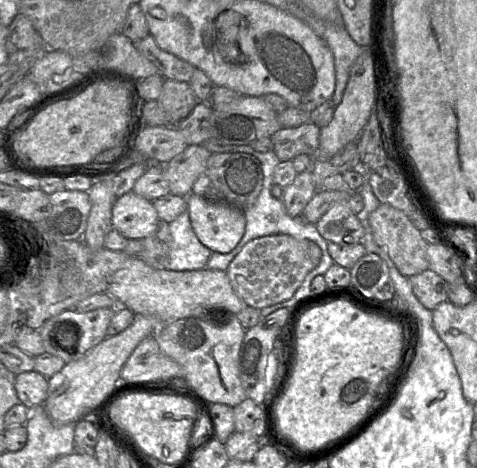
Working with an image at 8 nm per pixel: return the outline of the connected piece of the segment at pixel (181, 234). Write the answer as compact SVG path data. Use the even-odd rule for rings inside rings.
M188 208L169 223L170 250L166 258L160 258L159 268L171 271L193 271L206 268L212 254L203 245L190 222Z

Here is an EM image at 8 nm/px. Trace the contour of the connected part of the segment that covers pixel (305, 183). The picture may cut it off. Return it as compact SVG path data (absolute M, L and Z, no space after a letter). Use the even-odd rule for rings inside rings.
M311 171L298 173L294 182L283 191L282 202L286 213L292 218L301 216L316 192L317 187Z

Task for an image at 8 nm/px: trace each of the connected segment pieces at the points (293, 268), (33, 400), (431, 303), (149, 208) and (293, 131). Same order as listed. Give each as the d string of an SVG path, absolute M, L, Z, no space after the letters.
M275 234L248 242L226 272L235 293L247 305L261 309L290 299L307 274L319 265L321 258L322 251L316 243L287 234Z
M35 371L22 372L15 377L15 390L20 402L31 410L43 407L48 393L48 378Z
M429 269L408 278L414 294L427 309L433 311L448 300L447 282L434 271Z
M127 192L112 207L112 227L127 239L144 239L153 235L160 219L151 200Z
M311 122L281 128L270 137L273 151L280 161L292 161L300 154L313 156L319 147L320 130Z

